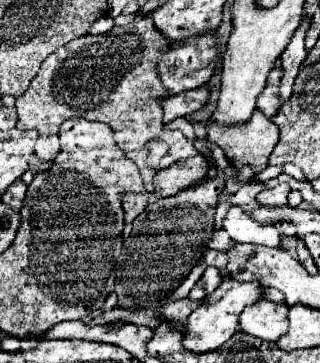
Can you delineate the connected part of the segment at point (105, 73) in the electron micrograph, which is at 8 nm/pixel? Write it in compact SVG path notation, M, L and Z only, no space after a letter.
M151 16L135 18L135 22L127 26L113 26L107 34L99 36L85 34L71 40L69 44L61 46L59 50L55 50L51 56L45 58L25 94L17 98L17 114L19 114L17 128L19 130L35 128L39 132L35 154L47 162L55 160L55 156L59 154L59 126L69 118L85 118L109 124L115 132L117 146L123 152L143 148L147 140L159 136L163 130L161 104L165 98L169 98L169 92L165 92L161 78L157 76L157 60L161 58L161 52L169 48L169 44L171 42L163 38L161 32L157 32Z

